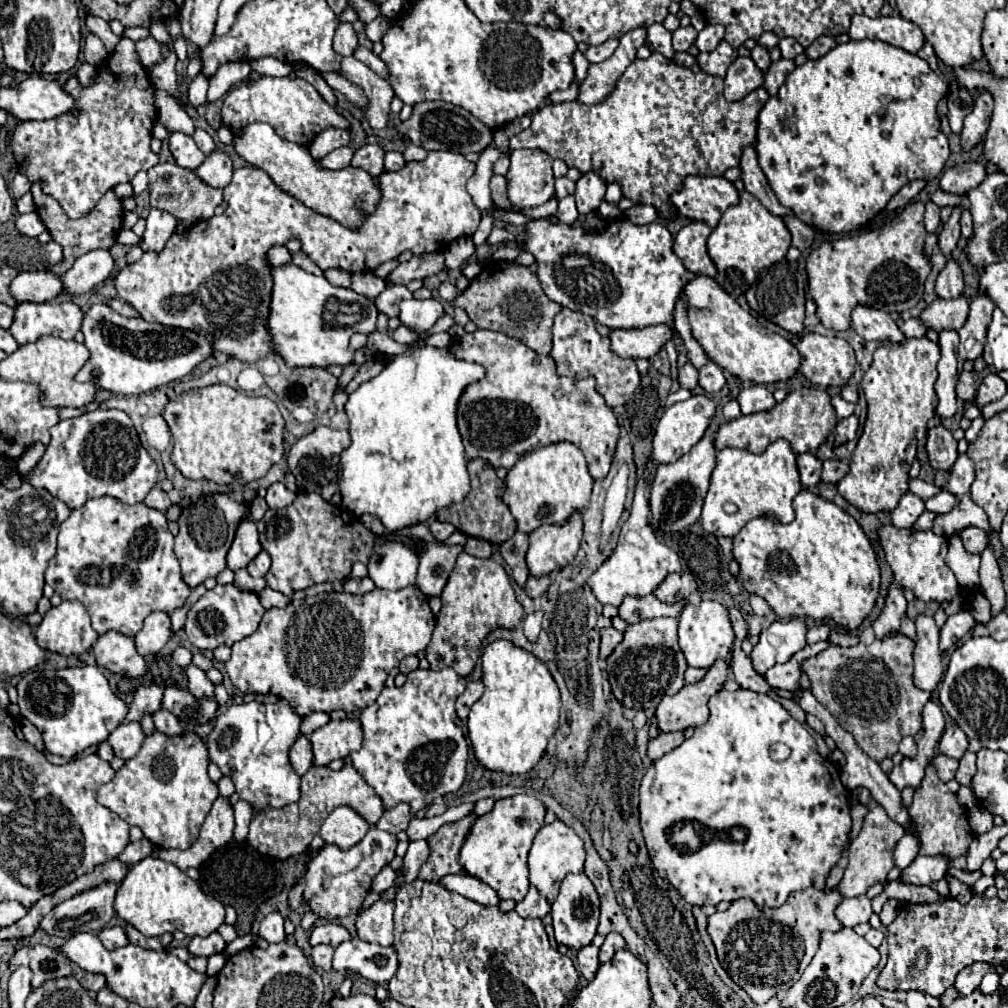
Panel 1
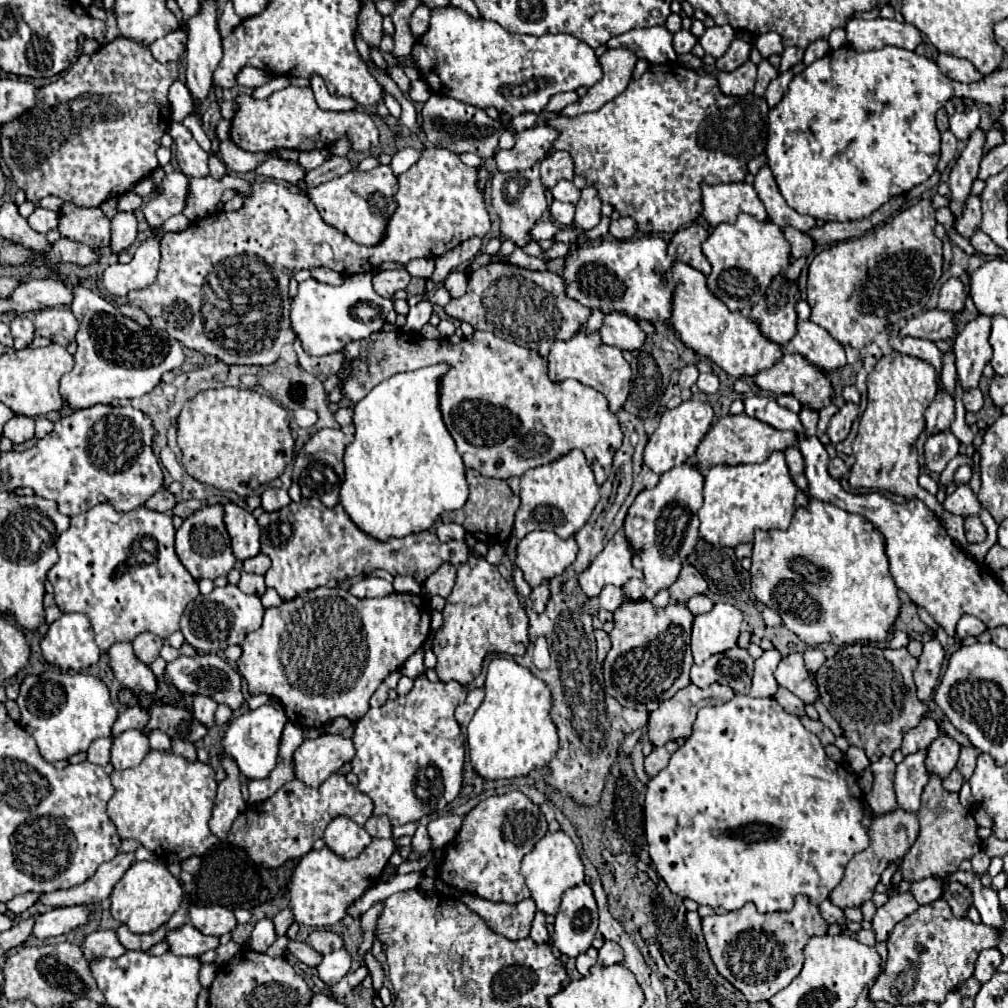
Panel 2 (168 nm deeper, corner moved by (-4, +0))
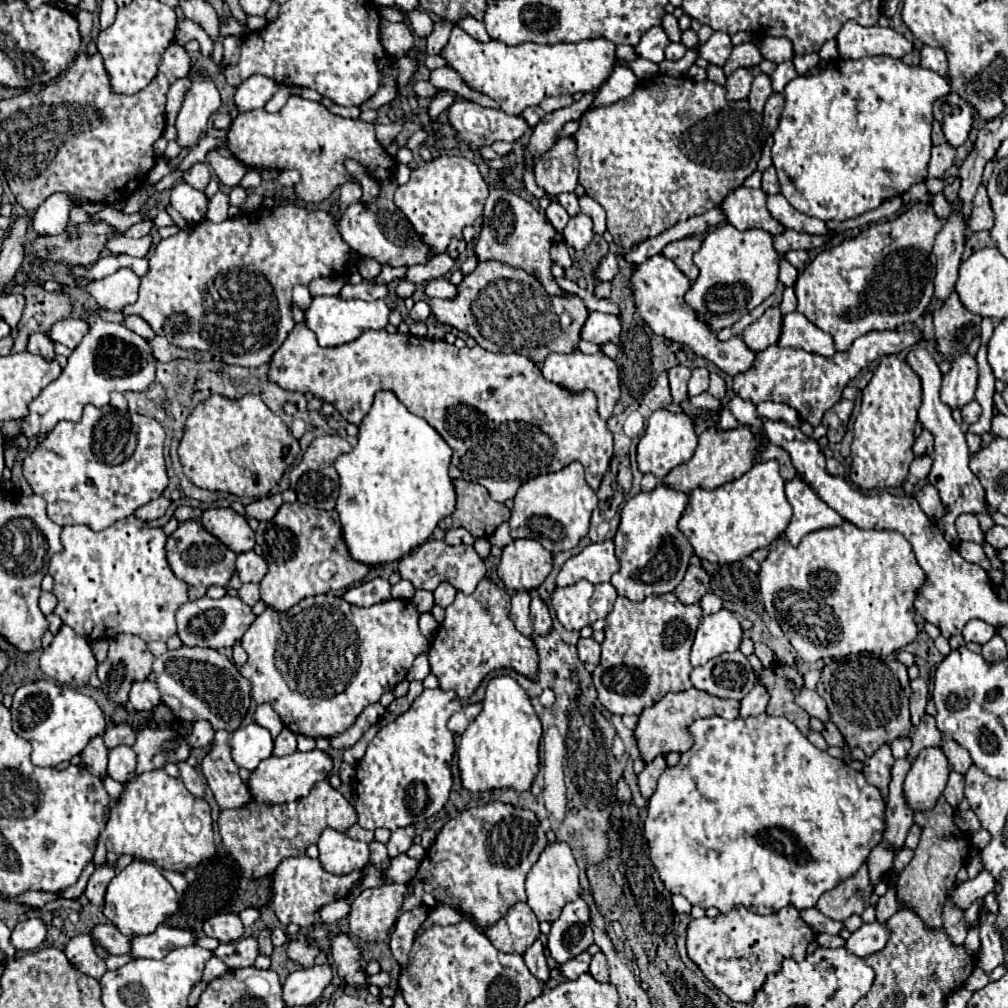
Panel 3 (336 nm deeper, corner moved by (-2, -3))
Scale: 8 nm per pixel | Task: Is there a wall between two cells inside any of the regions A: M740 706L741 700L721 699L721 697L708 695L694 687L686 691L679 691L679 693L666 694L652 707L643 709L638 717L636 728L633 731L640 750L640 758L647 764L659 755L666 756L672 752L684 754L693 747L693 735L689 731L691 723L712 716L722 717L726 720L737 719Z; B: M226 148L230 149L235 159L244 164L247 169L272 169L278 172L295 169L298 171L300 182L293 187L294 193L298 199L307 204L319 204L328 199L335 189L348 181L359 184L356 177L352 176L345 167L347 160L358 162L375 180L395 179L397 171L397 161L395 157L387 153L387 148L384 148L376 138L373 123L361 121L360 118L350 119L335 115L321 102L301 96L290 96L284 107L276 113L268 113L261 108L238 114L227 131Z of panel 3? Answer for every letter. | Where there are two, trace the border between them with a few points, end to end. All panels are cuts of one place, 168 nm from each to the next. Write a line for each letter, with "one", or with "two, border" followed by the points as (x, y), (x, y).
A: one
B: one

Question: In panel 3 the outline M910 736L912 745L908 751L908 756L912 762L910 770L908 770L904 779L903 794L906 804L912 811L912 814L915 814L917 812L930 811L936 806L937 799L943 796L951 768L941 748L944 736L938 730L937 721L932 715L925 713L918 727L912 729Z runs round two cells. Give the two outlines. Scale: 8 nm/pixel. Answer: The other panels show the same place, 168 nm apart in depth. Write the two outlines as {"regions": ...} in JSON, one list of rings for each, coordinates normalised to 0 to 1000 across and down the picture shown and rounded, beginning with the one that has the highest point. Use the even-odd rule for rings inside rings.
{"regions":[[[[918,707],[910,722],[905,723],[903,727],[905,739],[901,745],[902,754],[906,755],[911,751],[913,745],[920,741],[934,741],[936,737],[936,728],[931,724],[928,712]]],[[[920,741],[906,753],[896,778],[897,793],[905,808],[929,800],[930,793],[936,790],[942,764],[934,741]]]]}

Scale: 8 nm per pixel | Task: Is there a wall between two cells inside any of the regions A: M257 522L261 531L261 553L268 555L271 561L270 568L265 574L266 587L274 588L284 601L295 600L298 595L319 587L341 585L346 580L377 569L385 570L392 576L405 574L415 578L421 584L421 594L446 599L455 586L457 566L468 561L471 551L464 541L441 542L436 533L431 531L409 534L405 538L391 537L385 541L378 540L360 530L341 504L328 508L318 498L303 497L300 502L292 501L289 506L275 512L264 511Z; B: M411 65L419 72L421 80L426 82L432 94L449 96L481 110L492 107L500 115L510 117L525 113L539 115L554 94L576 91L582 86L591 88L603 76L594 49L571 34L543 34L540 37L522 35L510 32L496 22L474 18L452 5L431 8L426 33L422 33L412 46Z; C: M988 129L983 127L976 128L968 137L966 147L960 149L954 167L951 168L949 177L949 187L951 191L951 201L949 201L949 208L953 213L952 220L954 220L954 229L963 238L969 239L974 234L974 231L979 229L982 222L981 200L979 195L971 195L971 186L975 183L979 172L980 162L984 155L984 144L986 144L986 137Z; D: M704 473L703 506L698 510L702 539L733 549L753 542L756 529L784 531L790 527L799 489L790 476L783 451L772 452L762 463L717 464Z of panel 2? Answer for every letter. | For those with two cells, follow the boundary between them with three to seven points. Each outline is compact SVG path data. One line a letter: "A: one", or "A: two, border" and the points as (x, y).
A: two, border (456, 567), (450, 561), (445, 561), (421, 585)
B: one
C: two, border (970, 195), (964, 200), (962, 211), (954, 220)
D: one

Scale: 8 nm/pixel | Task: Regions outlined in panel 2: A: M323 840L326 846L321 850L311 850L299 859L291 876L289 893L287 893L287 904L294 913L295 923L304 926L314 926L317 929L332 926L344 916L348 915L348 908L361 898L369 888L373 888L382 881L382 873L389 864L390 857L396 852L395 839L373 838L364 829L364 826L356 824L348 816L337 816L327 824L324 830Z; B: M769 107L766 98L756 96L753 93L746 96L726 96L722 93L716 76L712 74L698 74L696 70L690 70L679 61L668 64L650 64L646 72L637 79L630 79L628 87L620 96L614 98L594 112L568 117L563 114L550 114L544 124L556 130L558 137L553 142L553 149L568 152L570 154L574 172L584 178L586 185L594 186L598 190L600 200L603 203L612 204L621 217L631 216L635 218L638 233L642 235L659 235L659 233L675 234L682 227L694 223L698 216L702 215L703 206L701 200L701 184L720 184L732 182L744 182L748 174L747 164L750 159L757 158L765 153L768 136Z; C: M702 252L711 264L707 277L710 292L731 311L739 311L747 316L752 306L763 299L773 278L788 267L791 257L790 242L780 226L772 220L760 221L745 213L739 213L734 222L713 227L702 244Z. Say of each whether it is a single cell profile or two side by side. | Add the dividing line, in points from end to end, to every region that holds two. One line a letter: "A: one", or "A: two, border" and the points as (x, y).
A: two, border (373, 839), (354, 857), (343, 857), (326, 846)
B: one
C: one

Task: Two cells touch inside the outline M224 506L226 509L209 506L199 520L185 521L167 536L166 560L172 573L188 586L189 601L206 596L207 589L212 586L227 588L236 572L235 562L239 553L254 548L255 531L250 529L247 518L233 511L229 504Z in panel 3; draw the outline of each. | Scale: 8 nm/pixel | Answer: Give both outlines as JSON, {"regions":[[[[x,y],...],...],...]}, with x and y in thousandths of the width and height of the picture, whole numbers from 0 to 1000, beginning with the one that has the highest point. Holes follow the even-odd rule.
{"regions":[[[[227,500],[222,502],[224,505],[210,505],[211,502],[207,502],[201,507],[198,519],[235,552],[251,546],[253,527],[248,525],[245,514],[231,507]]],[[[198,516],[184,517],[178,520],[175,527],[166,532],[164,545],[165,556],[167,556],[171,568],[187,581],[188,596],[204,591],[205,584],[210,581],[225,583],[228,573],[234,567],[235,551],[204,527]]]]}

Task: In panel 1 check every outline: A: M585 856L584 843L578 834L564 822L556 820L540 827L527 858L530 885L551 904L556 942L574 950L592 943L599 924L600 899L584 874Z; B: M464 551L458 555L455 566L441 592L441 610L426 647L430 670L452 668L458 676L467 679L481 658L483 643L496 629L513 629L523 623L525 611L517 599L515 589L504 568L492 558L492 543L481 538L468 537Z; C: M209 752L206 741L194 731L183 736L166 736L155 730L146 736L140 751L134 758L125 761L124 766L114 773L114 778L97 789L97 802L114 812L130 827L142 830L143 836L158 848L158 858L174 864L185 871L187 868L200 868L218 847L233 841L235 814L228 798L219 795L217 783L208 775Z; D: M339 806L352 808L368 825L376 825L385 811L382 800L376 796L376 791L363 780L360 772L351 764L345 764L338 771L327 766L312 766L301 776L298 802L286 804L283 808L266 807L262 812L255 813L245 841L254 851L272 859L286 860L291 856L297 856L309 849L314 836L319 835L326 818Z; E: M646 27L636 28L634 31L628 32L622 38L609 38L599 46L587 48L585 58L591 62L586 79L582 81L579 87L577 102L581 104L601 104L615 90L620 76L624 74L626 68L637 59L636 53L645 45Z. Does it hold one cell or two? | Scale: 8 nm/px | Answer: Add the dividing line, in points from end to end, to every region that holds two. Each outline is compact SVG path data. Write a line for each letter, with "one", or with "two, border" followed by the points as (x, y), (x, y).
A: two, border (583, 871), (569, 873), (561, 881), (558, 893), (552, 904)
B: two, border (464, 551), (476, 557), (489, 558)
C: two, border (219, 795), (211, 803), (205, 814), (193, 843), (185, 849), (163, 847), (158, 849)
D: one
E: two, border (619, 39), (615, 49), (608, 57), (602, 61), (591, 63)

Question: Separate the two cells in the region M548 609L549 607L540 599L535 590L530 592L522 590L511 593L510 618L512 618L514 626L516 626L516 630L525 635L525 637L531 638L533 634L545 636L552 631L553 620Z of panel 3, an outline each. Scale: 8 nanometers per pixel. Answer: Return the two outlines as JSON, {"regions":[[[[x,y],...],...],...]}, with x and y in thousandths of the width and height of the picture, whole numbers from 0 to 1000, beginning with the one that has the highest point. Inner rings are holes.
{"regions":[[[[525,586],[507,588],[506,613],[512,625],[521,632],[529,631],[528,615],[526,615],[527,592]]],[[[526,586],[526,615],[528,615],[529,629],[535,631],[544,630],[549,623],[549,615],[546,611],[545,602],[536,594],[533,586]]]]}

